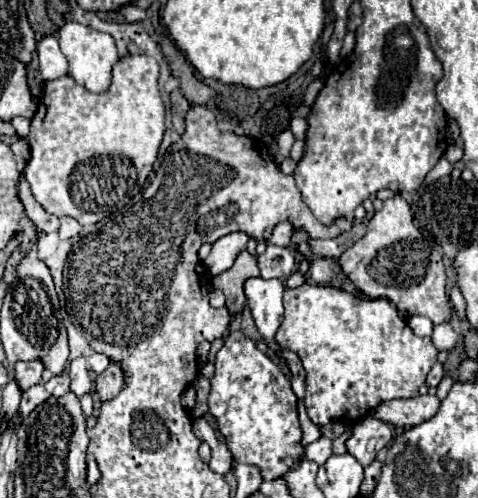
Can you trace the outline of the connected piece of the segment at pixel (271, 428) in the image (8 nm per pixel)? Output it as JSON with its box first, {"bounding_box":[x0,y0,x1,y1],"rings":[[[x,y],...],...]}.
{"bounding_box":[208,330,306,480],"rings":[[[240,330],[228,334],[228,338],[224,340],[224,346],[216,354],[214,366],[216,366],[216,374],[210,380],[212,388],[208,396],[208,408],[218,422],[220,434],[226,438],[226,446],[232,452],[234,462],[244,462],[260,468],[260,474],[264,480],[280,478],[284,472],[292,468],[296,460],[302,460],[306,452],[306,446],[302,444],[302,430],[300,430],[300,420],[296,410],[296,394],[290,388],[288,378]]]}

